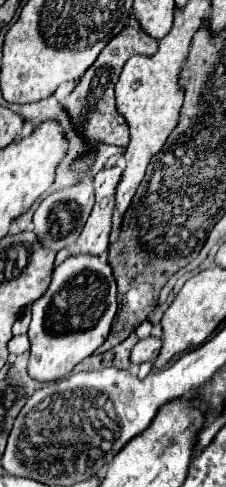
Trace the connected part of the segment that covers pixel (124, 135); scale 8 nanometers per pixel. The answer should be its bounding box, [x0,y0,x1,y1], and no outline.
[61,17,157,173]

